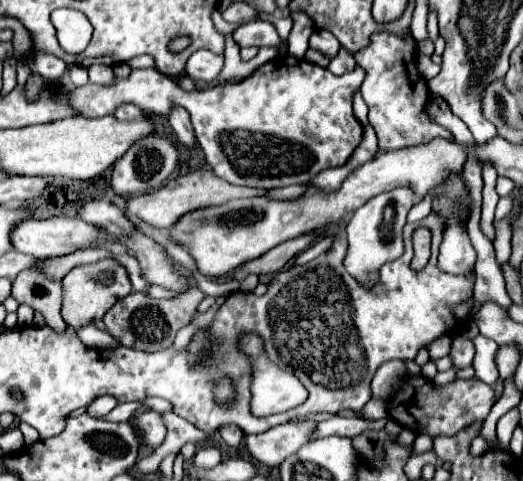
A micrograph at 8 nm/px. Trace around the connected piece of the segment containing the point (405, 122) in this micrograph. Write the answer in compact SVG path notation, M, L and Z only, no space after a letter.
M387 32L373 34L371 44L365 48L365 82L363 82L363 100L369 106L369 124L375 128L381 146L397 146L403 136L413 136L413 146L429 142L431 138L447 138L451 134L431 124L425 116L425 104L429 102L429 88L425 78L417 72L415 66L415 40L399 38Z

